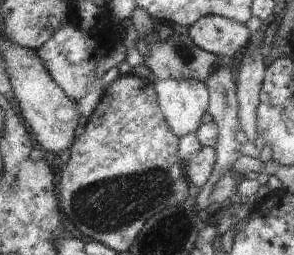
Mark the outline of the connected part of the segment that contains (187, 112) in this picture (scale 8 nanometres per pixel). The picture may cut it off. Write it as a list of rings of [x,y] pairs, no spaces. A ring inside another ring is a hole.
[[[159,80],[155,85],[159,95],[160,107],[170,127],[180,137],[197,132],[204,113],[209,111],[210,91],[202,82],[188,80]]]

